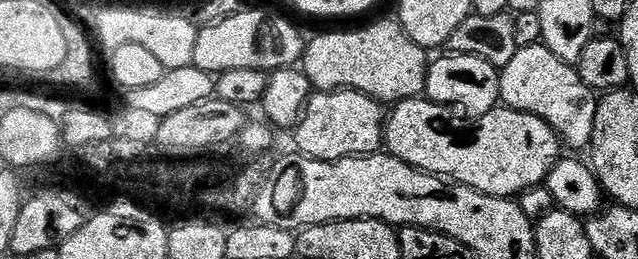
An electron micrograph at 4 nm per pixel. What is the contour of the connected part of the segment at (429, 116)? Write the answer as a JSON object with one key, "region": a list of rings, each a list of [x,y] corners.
{"region":[[[424,96],[396,102],[388,110],[383,145],[392,157],[398,157],[403,163],[421,169],[424,173],[434,173],[436,177],[444,177],[492,197],[510,199],[537,185],[546,184],[549,172],[563,153],[561,138],[551,126],[543,123],[543,119],[539,119],[539,115],[498,107],[487,111],[487,115],[470,119],[468,116],[458,115],[450,106],[437,105]]]}

